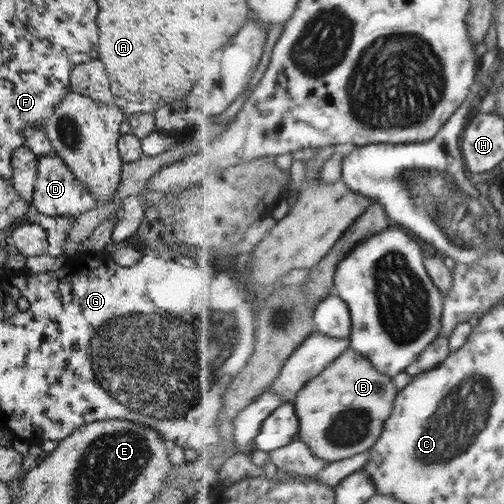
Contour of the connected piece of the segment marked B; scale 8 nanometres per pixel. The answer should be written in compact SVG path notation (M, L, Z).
M355 349L341 353L317 378L309 380L293 402L298 411L298 438L307 442L315 456L333 463L370 450L394 412L399 391L391 376L379 373L370 359Z

